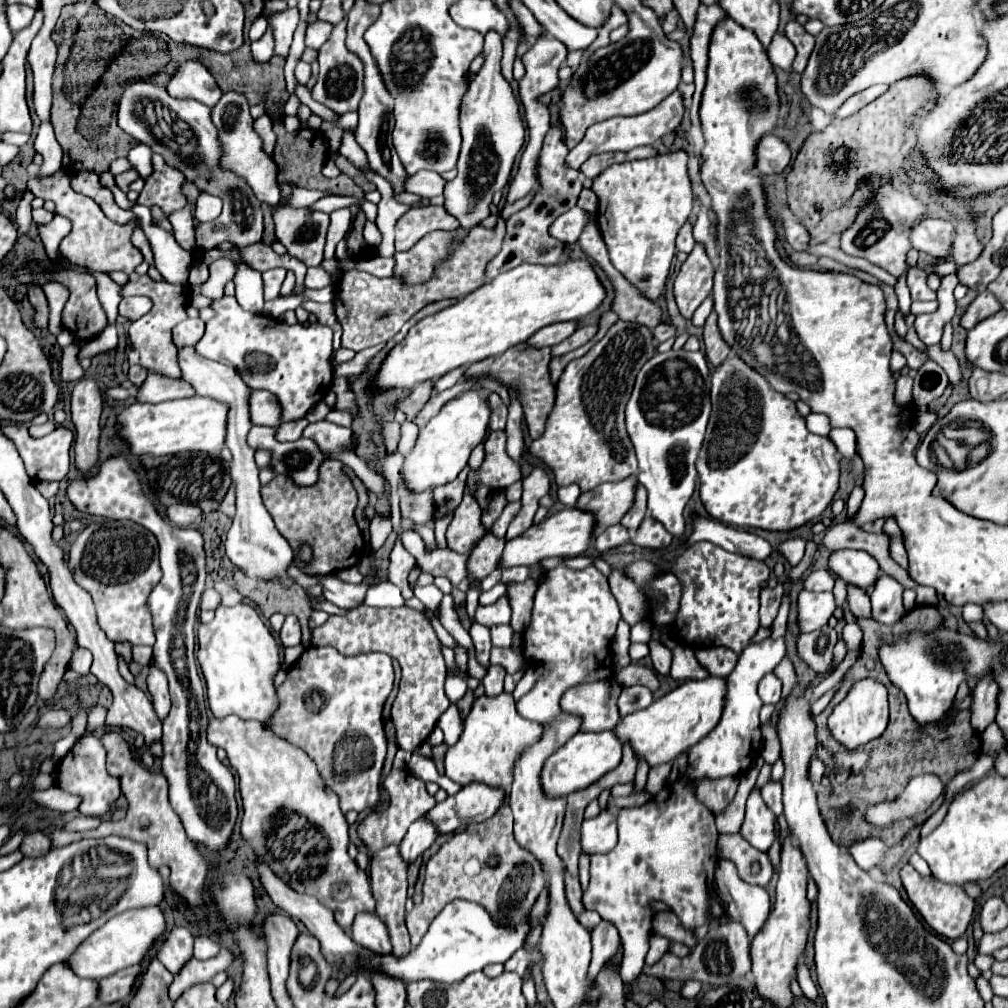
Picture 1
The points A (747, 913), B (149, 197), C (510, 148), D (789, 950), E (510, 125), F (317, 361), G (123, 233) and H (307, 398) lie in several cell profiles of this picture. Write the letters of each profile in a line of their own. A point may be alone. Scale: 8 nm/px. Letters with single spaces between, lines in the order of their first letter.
A
B
C E
D
F H
G

